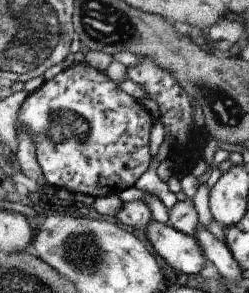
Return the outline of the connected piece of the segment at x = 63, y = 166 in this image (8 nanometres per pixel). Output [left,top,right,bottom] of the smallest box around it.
[16,62,154,197]

